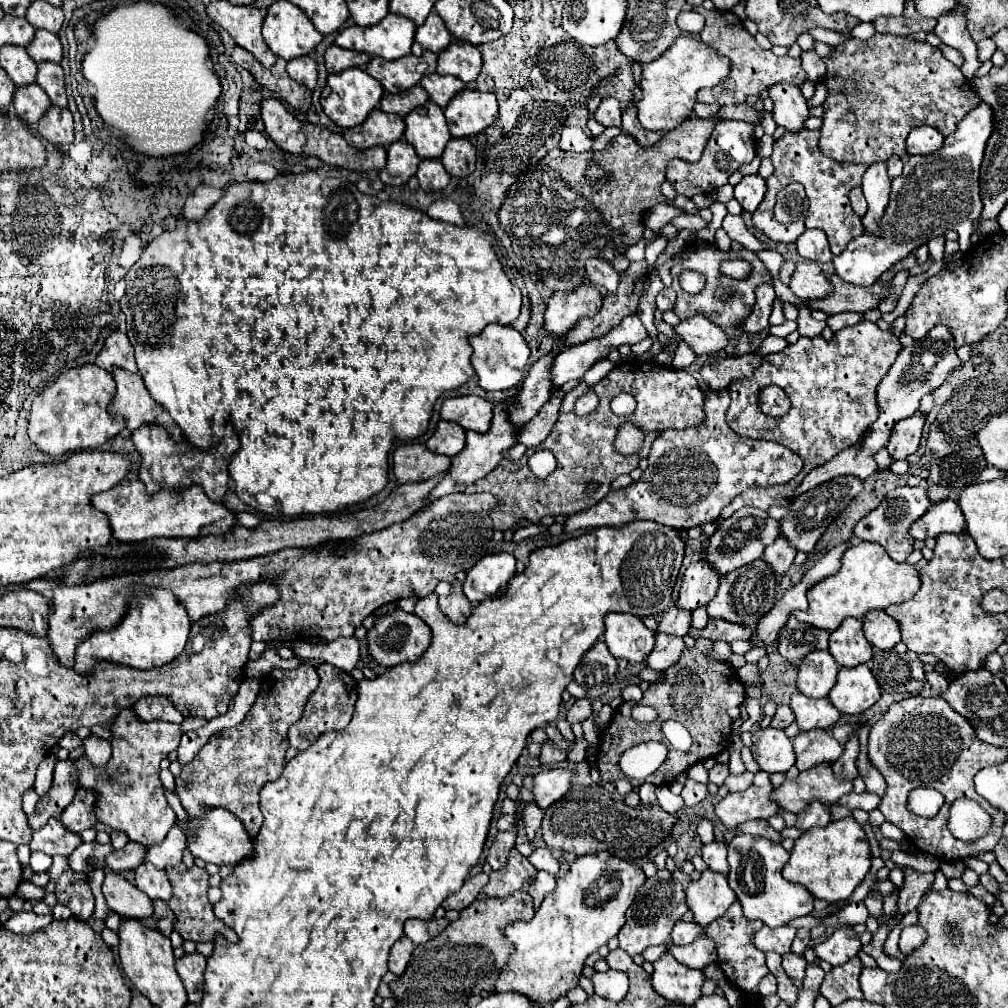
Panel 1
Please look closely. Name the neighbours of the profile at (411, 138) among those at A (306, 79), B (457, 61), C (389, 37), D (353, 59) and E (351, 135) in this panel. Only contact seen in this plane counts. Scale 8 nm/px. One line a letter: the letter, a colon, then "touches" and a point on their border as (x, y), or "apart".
A: apart
B: apart
C: apart
D: apart
E: touches (404, 127)

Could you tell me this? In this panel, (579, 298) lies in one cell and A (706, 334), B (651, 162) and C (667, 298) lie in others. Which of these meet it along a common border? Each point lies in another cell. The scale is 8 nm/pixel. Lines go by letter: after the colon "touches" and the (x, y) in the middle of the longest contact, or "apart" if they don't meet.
A: apart
B: touches (569, 291)
C: apart

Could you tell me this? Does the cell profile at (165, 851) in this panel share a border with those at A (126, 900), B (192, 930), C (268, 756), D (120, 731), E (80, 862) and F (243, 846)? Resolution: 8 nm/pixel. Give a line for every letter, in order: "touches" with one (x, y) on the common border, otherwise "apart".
A: apart
B: touches (172, 865)
C: touches (182, 806)
D: touches (172, 826)
E: apart
F: touches (186, 834)

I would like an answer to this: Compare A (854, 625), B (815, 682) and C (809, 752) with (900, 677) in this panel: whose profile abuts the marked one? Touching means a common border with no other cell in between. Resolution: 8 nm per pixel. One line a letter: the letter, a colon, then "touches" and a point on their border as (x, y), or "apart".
A: touches (872, 655)
B: apart
C: apart

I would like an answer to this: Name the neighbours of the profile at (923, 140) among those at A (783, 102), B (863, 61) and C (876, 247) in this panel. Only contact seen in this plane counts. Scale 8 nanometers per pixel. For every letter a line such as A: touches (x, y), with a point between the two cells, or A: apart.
A: apart
B: touches (917, 127)
C: touches (928, 153)

